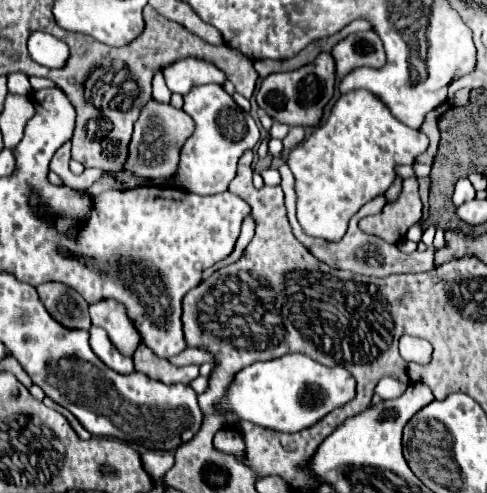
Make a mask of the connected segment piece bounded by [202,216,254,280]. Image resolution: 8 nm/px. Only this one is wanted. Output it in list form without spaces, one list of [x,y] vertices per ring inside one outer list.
[[[248,216],[242,223],[242,232],[240,232],[240,236],[238,236],[238,242],[236,242],[234,252],[232,252],[232,254],[227,256],[224,260],[216,263],[213,267],[204,270],[202,273],[202,279],[205,280],[216,270],[236,262],[236,260],[242,256],[242,252],[244,252],[244,248],[248,246],[248,242],[252,240],[252,236],[254,236],[254,220],[251,216]]]

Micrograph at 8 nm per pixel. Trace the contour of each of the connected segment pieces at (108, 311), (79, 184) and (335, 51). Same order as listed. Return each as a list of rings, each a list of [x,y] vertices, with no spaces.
[[[100,300],[90,305],[88,312],[92,316],[92,324],[104,328],[120,352],[126,356],[134,354],[140,344],[140,334],[132,328],[132,320],[128,320],[128,314],[118,300]]]
[[[64,144],[64,146],[60,146],[56,150],[56,154],[54,154],[52,162],[50,162],[50,170],[54,170],[64,180],[66,186],[76,188],[76,190],[82,190],[82,188],[88,188],[94,180],[98,180],[98,178],[82,178],[82,180],[76,180],[78,176],[74,176],[70,172],[70,166],[68,166],[70,160],[72,160],[72,156],[70,156],[70,144]]]
[[[374,30],[346,36],[332,48],[332,56],[336,60],[338,80],[342,80],[354,68],[360,68],[360,66],[382,68],[386,64],[382,40]]]

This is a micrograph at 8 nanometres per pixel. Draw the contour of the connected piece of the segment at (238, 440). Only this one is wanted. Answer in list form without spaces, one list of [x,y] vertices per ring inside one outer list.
[[[222,428],[220,432],[216,432],[214,446],[220,448],[220,450],[226,450],[232,456],[240,456],[240,458],[244,456],[244,438],[236,430]]]

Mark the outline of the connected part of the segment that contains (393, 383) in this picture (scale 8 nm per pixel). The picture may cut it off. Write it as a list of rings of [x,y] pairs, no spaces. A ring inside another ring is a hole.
[[[381,378],[374,389],[374,393],[383,399],[394,399],[406,390],[408,384],[393,378]]]

